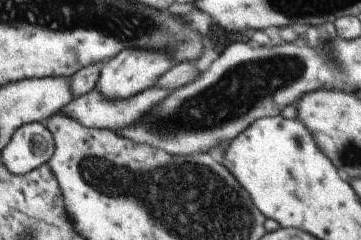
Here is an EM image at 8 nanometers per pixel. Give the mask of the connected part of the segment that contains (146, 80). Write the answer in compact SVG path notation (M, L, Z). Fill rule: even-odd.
M125 48L103 63L95 88L107 99L127 99L129 96L153 86L175 64L177 63L174 63L170 55L163 50Z

